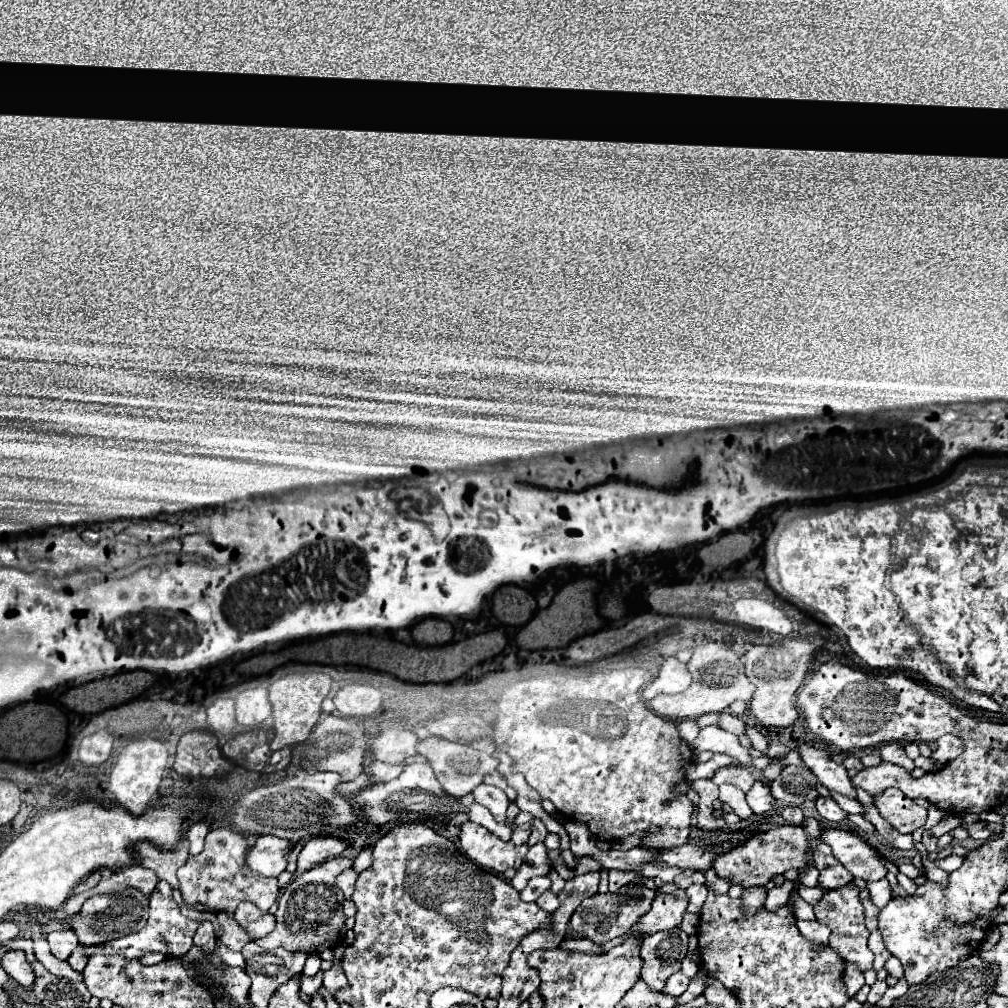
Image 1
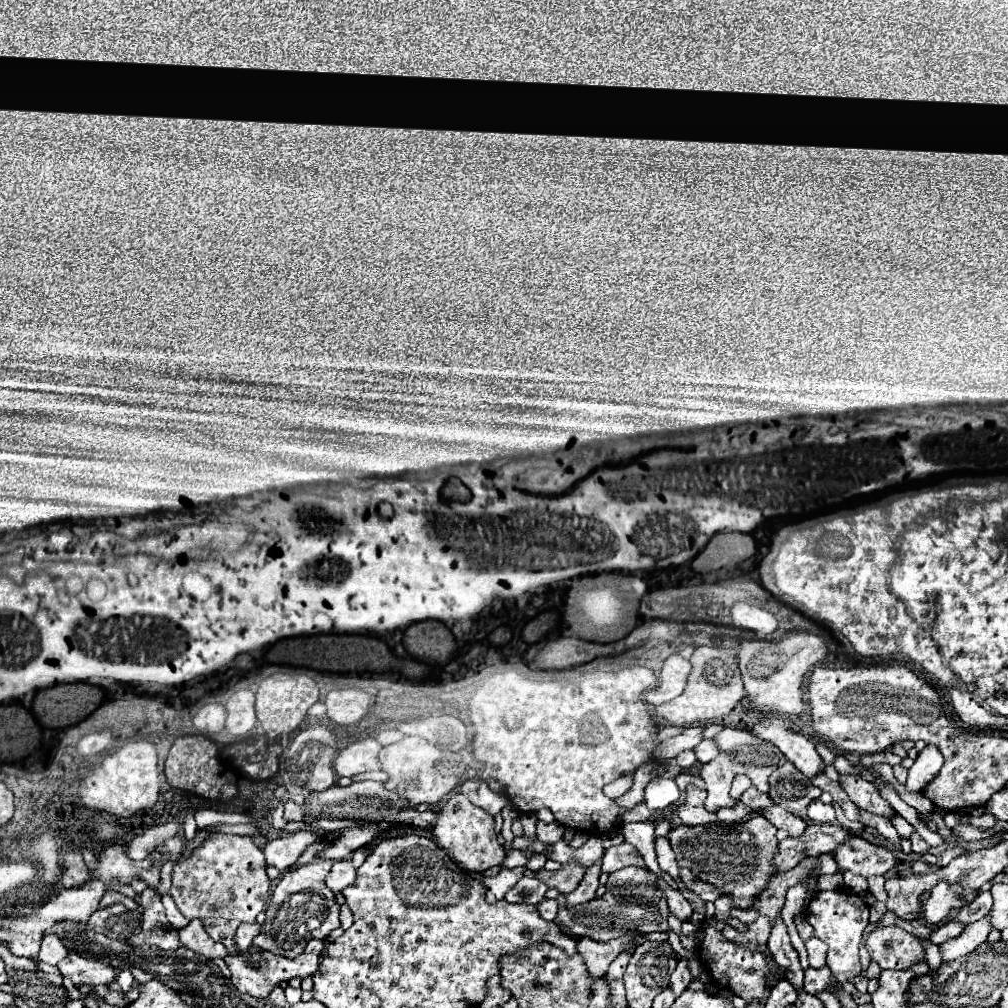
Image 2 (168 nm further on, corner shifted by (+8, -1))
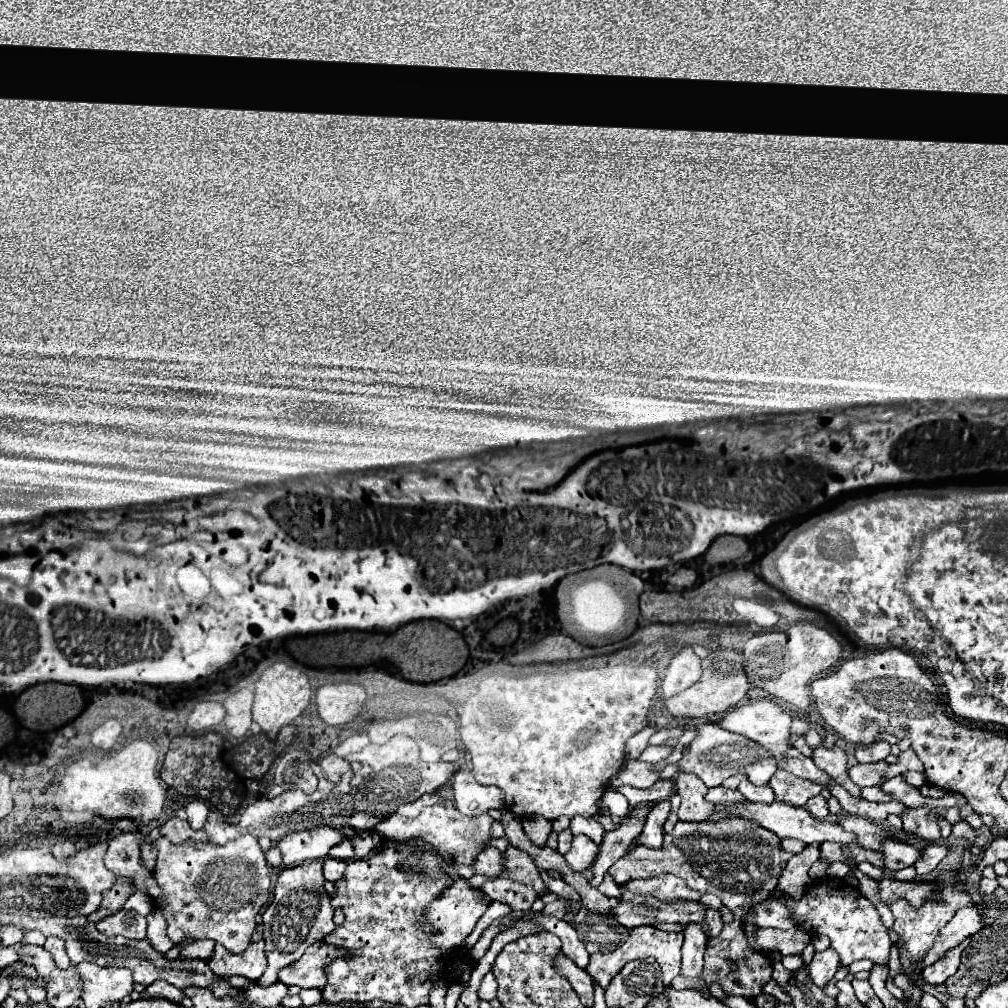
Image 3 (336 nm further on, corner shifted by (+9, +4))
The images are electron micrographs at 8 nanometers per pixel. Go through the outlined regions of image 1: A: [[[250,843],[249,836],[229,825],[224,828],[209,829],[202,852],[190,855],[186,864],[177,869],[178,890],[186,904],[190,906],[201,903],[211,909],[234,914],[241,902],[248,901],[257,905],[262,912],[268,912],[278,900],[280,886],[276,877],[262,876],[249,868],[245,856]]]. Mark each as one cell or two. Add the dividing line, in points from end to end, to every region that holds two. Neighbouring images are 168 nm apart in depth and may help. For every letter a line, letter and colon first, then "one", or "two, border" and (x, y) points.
A: one

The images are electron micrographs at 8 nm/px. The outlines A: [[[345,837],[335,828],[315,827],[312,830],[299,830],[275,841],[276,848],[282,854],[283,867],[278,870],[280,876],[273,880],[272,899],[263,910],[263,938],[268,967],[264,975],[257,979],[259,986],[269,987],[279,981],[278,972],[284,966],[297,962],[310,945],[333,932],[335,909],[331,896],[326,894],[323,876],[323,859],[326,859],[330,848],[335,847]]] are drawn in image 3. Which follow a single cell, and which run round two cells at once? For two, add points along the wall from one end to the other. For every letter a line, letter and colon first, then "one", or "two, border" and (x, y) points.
A: two, border (322, 859), (314, 859), (283, 867)

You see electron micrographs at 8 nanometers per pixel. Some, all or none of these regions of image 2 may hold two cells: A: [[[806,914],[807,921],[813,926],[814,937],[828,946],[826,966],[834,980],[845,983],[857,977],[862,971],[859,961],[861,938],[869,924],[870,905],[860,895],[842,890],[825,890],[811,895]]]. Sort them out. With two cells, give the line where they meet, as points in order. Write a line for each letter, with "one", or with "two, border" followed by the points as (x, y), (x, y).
A: one

